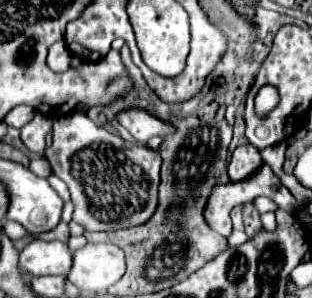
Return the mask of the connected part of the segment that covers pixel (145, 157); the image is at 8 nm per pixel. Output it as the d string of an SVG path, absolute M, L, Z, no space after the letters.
M69 114L57 118L53 124L53 144L45 150L45 158L49 160L53 174L59 176L71 192L71 202L75 204L73 220L85 226L85 230L121 230L143 224L151 218L157 204L157 184L159 184L159 168L161 156L157 150L141 148L139 144L121 142L119 136L109 134L105 128L91 122L85 114Z

